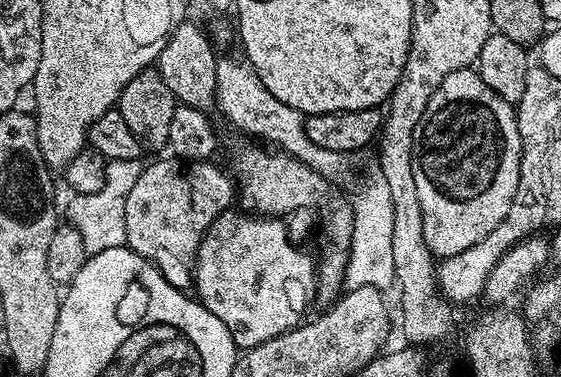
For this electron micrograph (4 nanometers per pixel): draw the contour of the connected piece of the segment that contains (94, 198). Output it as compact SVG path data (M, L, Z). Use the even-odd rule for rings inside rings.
M140 158L134 160L114 160L108 162L106 168L106 184L98 188L98 192L71 195L68 202L67 221L78 228L82 236L82 244L86 244L88 255L101 254L106 248L118 248L126 243L126 196L130 196L130 188L138 181L142 169Z

